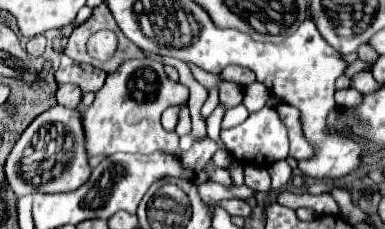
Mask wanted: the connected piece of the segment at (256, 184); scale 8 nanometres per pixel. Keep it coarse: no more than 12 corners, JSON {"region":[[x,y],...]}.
{"region":[[245,166],[245,184],[267,192],[269,172],[261,166]]}

